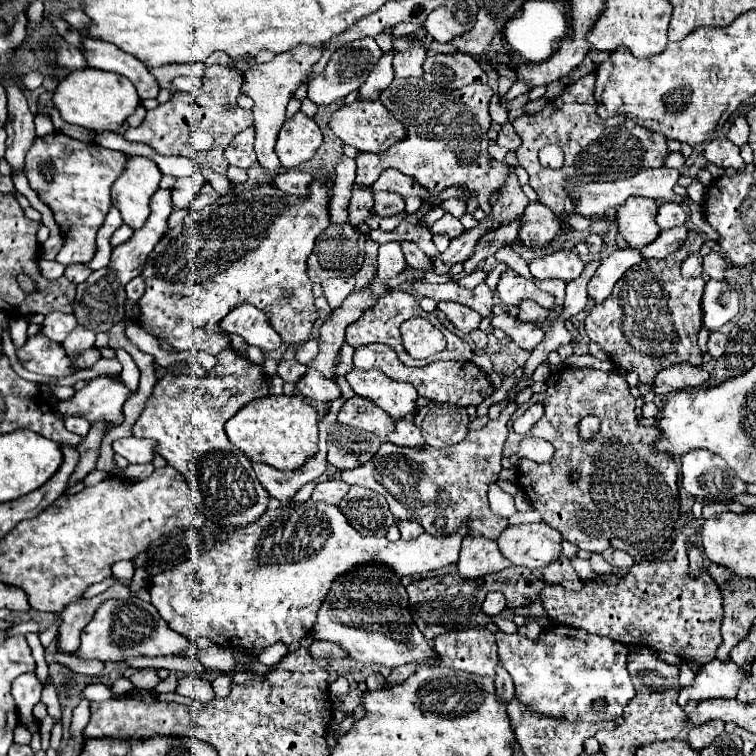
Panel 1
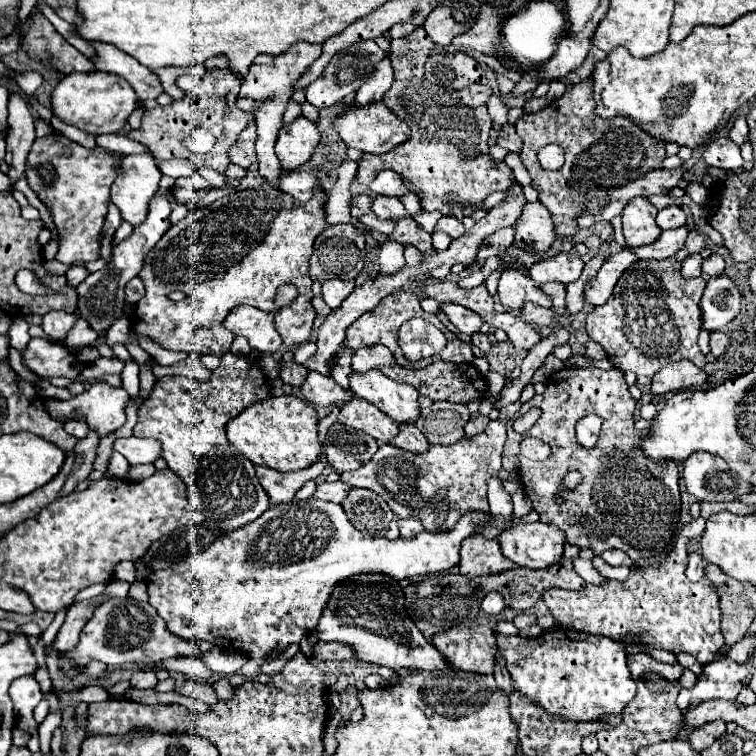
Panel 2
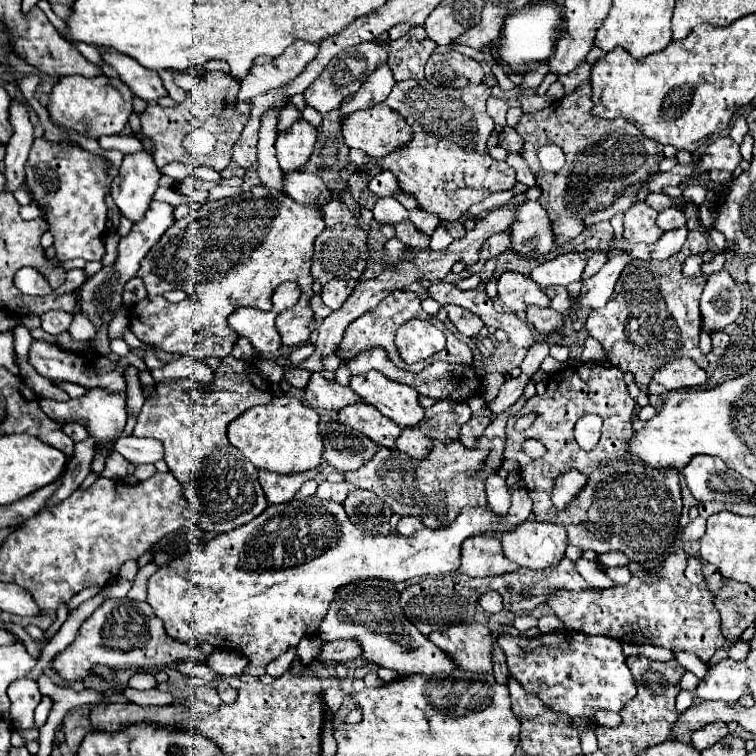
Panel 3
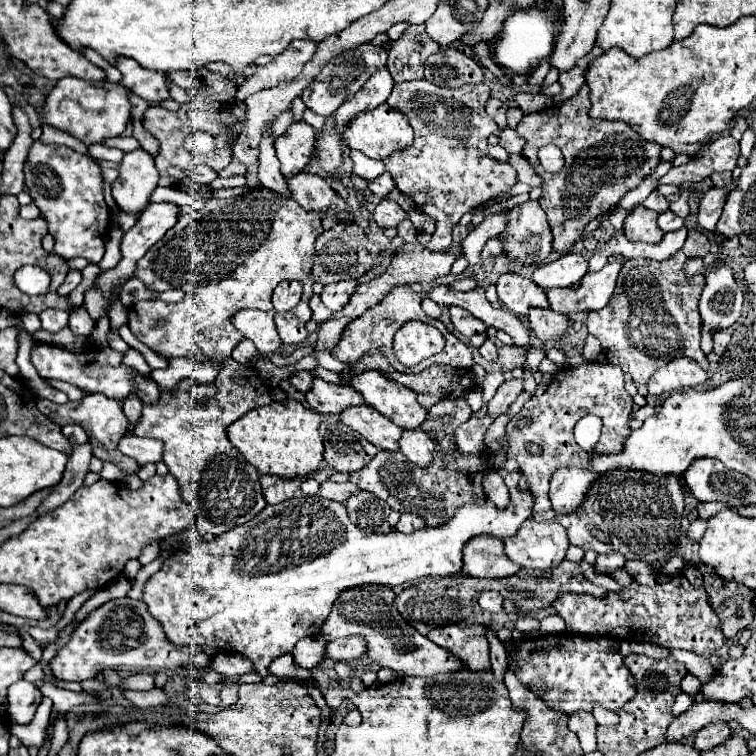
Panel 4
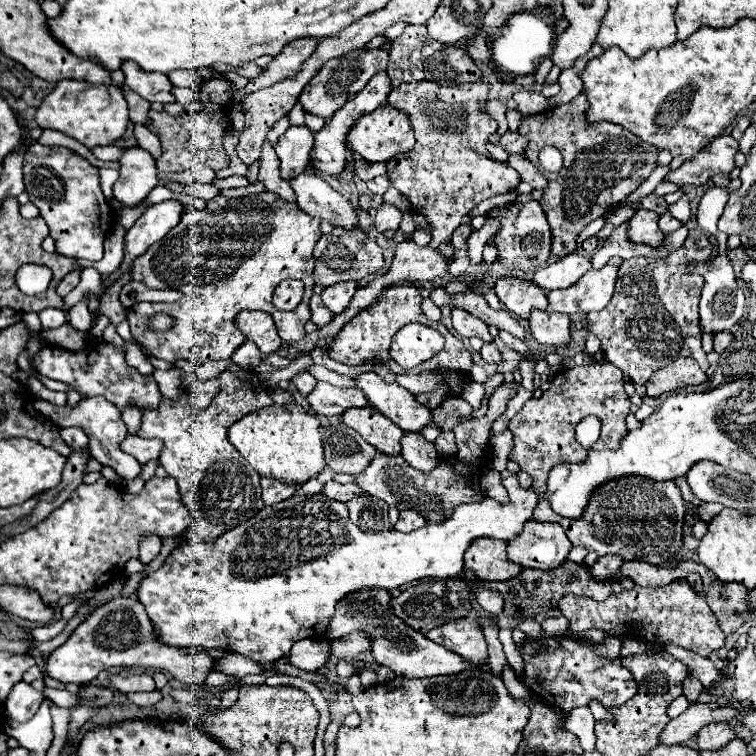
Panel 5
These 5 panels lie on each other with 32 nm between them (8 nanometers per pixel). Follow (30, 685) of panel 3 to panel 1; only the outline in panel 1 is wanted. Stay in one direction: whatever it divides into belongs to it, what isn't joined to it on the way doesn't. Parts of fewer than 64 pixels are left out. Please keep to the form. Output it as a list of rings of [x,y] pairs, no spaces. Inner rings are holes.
[[[36,672],[20,674],[20,676],[14,680],[12,694],[14,694],[16,706],[18,706],[20,724],[24,724],[24,726],[32,732],[34,743],[30,743],[29,745],[34,752],[37,752],[41,749],[41,739],[38,732],[38,724],[36,724],[34,718],[32,718],[32,708],[34,708],[34,704],[40,700],[42,682],[38,680]]]

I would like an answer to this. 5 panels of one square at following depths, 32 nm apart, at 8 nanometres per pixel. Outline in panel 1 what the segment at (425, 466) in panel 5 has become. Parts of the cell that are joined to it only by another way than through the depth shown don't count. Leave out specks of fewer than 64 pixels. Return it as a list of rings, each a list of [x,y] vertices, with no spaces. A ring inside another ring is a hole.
[[[412,418],[396,420],[394,432],[388,436],[388,442],[398,444],[398,446],[424,446],[424,438]]]

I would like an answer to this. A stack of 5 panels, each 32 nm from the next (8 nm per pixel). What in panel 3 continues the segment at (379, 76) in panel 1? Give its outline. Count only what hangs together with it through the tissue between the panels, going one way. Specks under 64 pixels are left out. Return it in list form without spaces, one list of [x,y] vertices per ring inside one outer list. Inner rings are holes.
[[[382,62],[372,74],[370,78],[360,86],[358,94],[354,94],[354,98],[350,102],[344,102],[340,106],[340,118],[344,118],[348,112],[356,112],[356,110],[364,110],[370,108],[378,102],[386,100],[386,94],[390,94],[394,82],[392,82],[392,70],[388,66],[388,62]]]

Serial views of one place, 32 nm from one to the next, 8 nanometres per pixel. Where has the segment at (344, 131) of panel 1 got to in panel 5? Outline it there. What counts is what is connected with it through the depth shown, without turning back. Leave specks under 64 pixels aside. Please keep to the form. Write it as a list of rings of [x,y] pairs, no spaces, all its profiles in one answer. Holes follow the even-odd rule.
[[[384,106],[384,108],[376,108],[370,114],[360,116],[356,120],[356,124],[348,130],[346,142],[354,152],[362,154],[370,162],[386,162],[394,154],[408,152],[414,146],[414,130],[412,130],[406,114],[402,114],[402,110],[398,110],[394,106]]]

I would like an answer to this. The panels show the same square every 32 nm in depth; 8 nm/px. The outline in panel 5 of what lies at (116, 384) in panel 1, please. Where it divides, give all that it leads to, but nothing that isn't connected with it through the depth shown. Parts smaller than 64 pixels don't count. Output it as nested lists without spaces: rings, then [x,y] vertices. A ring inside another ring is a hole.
[[[94,396],[94,398],[80,400],[76,406],[66,404],[66,406],[60,406],[58,408],[56,404],[50,404],[46,400],[36,400],[36,406],[38,406],[38,412],[46,414],[46,418],[50,418],[60,428],[64,428],[64,426],[78,426],[78,428],[86,430],[90,454],[100,464],[112,466],[124,478],[134,478],[134,476],[140,474],[140,468],[142,466],[132,456],[128,456],[128,454],[124,454],[120,450],[120,442],[122,442],[122,438],[126,438],[128,432],[126,432],[124,420],[122,420],[122,412],[120,412],[120,408],[114,402],[110,402],[110,400],[102,398],[102,396]]]

